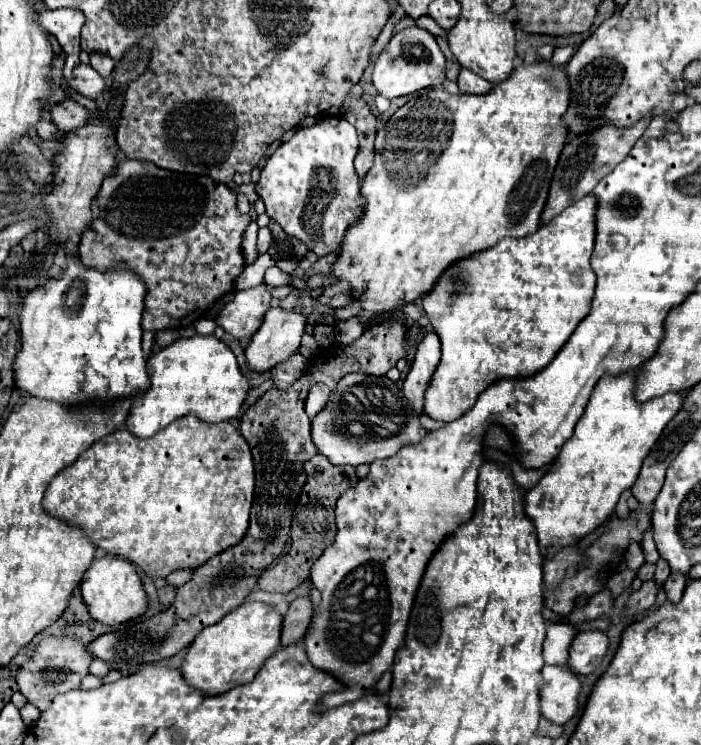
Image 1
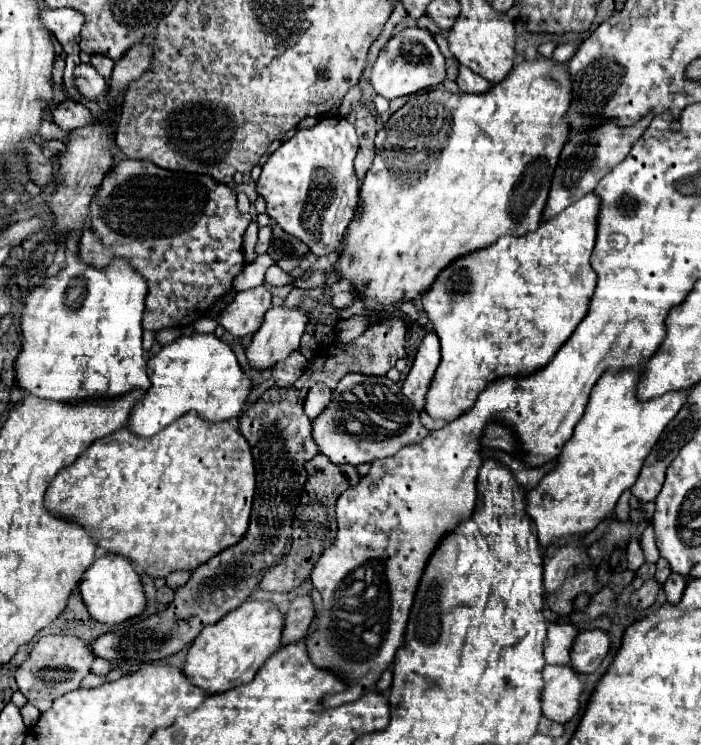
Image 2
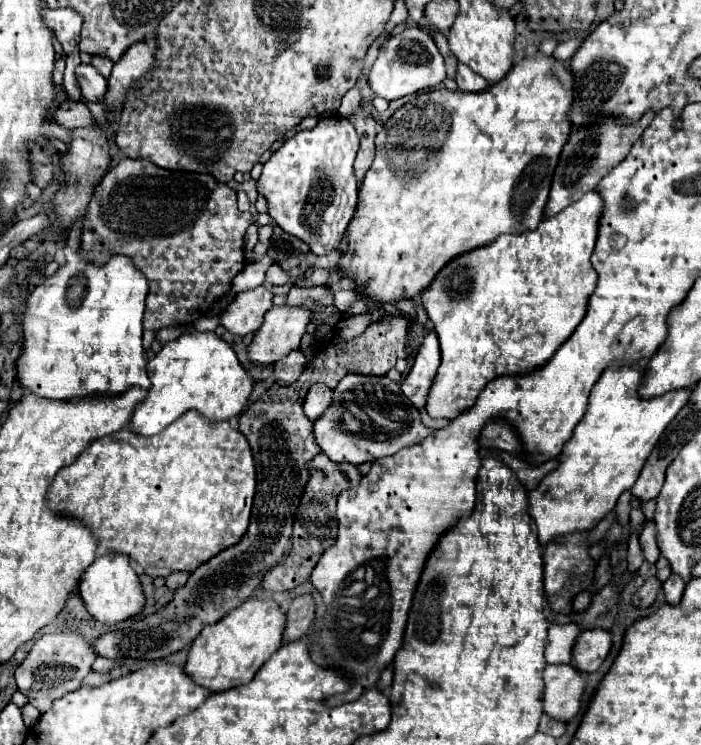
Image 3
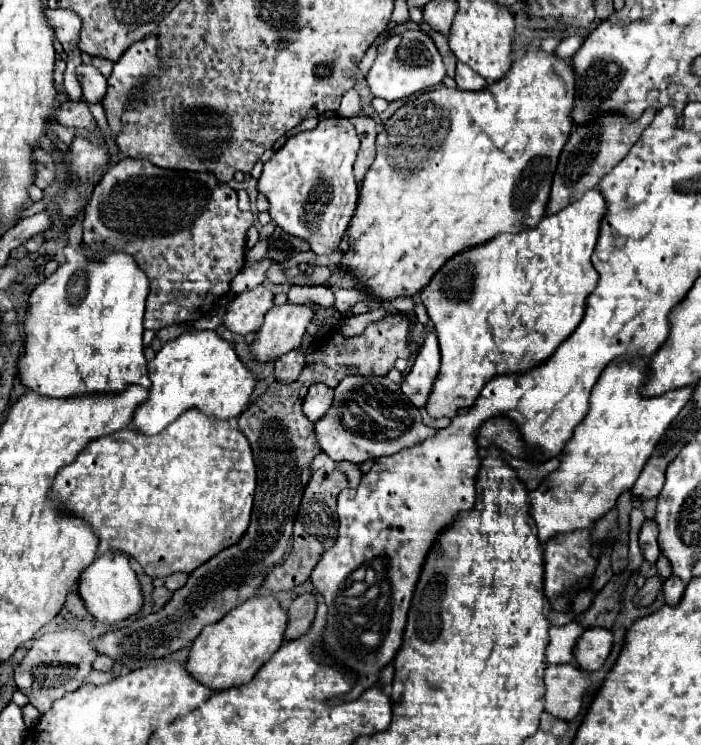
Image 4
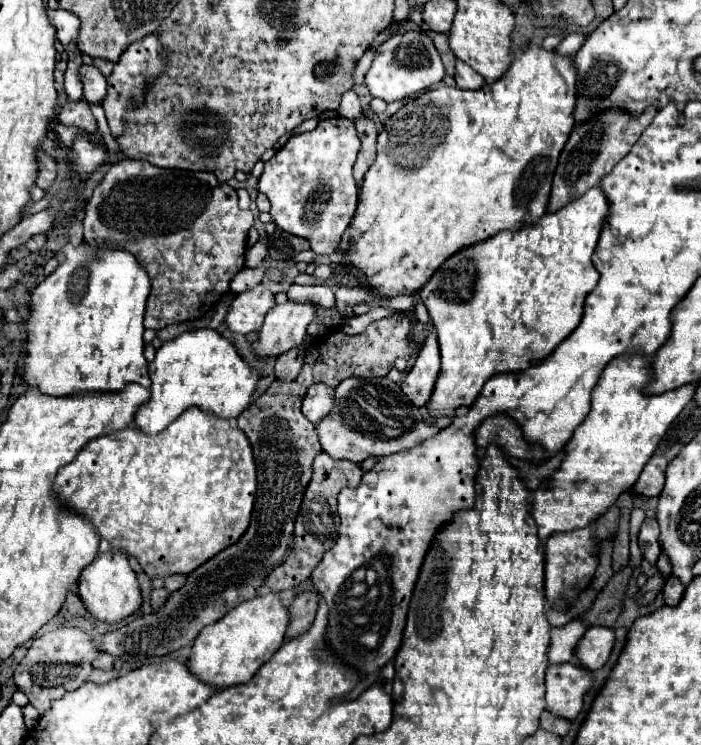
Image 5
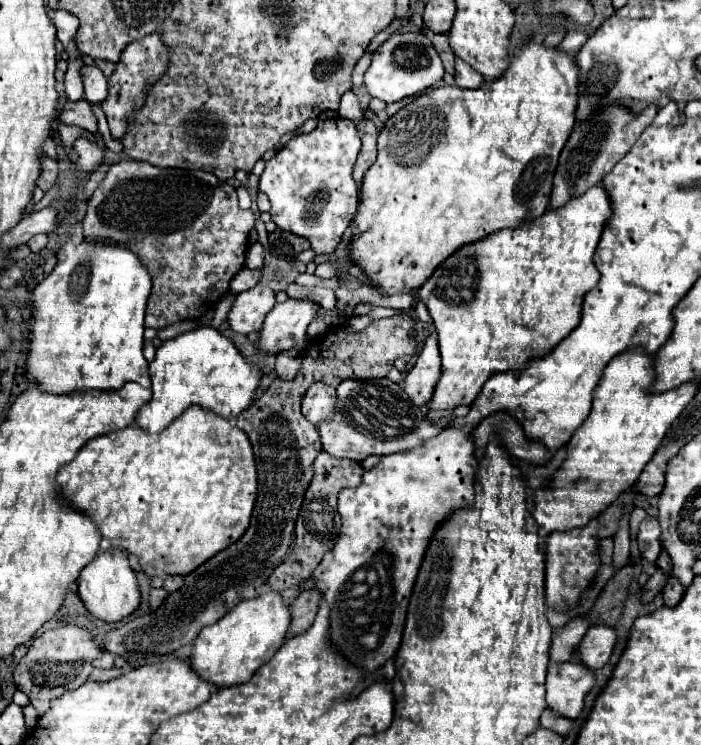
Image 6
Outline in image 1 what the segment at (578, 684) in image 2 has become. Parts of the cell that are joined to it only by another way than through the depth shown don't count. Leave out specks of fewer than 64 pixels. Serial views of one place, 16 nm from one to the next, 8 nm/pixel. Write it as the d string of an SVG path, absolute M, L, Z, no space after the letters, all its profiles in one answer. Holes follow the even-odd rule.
M544 666L540 686L540 712L546 720L564 726L578 710L580 680L566 666Z

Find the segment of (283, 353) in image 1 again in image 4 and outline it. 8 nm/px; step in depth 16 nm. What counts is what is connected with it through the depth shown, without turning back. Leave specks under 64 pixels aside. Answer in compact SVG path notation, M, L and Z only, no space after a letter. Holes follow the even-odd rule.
M282 304L268 310L256 340L250 344L250 356L256 362L276 362L290 350L300 348L306 326L312 322L314 310L308 306Z

